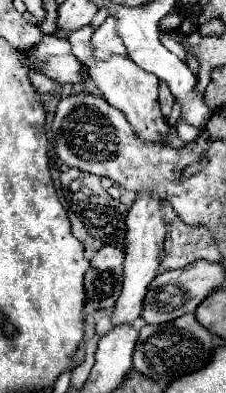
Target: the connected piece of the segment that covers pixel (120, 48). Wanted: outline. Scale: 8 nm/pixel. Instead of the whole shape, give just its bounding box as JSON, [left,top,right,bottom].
[92,18,126,58]

